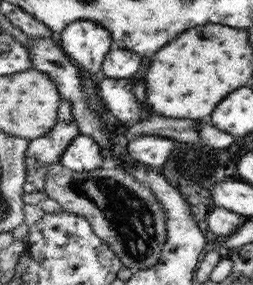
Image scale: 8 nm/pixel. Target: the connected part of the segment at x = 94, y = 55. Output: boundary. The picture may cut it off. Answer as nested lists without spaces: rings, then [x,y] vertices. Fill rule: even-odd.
[[[91,19],[71,23],[67,30],[58,34],[58,39],[74,62],[95,77],[101,76],[107,56],[116,46],[113,33]]]

